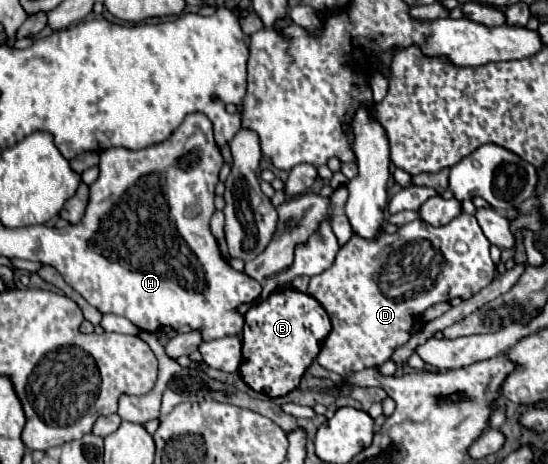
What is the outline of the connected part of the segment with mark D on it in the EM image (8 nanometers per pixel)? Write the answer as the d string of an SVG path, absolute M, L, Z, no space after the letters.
M460 213L442 227L432 227L422 219L416 219L402 225L396 233L386 233L380 229L380 235L374 239L364 239L354 233L350 241L340 247L332 267L320 275L314 275L306 291L324 307L332 321L332 331L324 339L316 361L336 375L348 375L366 367L382 365L396 347L408 341L408 327L414 317L422 315L434 303L450 301L454 297L470 299L492 283L492 273L494 263L490 257L490 241L484 237L480 225L476 225L476 217L466 213Z

